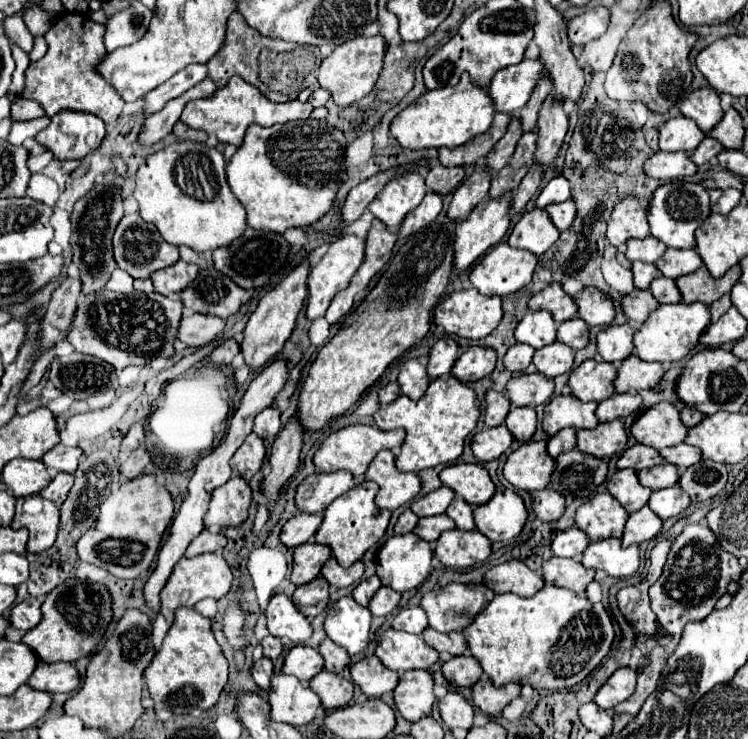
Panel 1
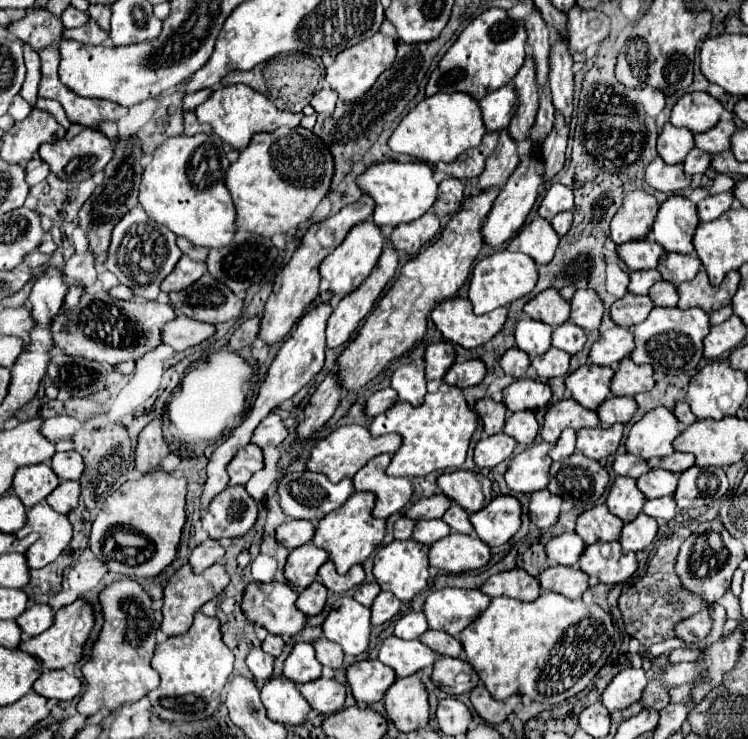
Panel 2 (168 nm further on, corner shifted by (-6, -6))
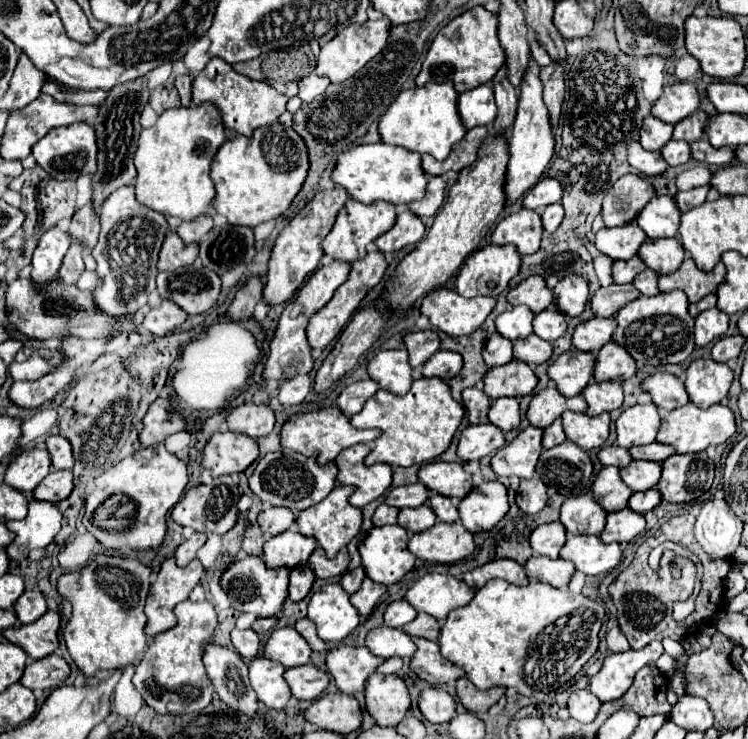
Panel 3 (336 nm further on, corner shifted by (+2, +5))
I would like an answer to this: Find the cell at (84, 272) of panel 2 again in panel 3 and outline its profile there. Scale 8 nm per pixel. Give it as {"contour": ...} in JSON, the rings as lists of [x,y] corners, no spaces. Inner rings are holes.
{"contour":[[[85,204],[79,212],[75,212],[67,232],[73,240],[79,240],[87,250],[93,250],[99,234],[99,216],[91,208],[91,204]]]}

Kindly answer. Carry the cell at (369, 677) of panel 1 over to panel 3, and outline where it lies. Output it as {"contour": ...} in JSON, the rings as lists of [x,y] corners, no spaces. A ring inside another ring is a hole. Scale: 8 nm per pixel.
{"contour":[[[343,644],[329,650],[327,654],[329,674],[333,676],[339,692],[349,696],[363,692],[367,678],[383,662],[385,662],[383,658],[373,656],[367,648],[355,648],[355,646],[343,646]]]}

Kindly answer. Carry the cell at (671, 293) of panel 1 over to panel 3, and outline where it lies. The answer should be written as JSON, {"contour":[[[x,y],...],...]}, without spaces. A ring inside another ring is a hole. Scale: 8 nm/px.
{"contour":[[[647,268],[645,272],[641,272],[641,274],[633,280],[633,284],[635,284],[635,288],[637,288],[641,294],[645,294],[645,296],[657,296],[657,294],[659,294],[657,280],[659,280],[659,276],[657,276],[653,270]]]}

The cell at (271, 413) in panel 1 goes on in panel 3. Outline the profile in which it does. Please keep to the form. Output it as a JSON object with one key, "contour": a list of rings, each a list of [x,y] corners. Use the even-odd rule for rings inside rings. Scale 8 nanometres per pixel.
{"contour":[[[241,404],[227,416],[227,426],[233,432],[247,434],[251,438],[261,438],[267,436],[273,426],[275,426],[275,416],[273,410],[265,404]]]}

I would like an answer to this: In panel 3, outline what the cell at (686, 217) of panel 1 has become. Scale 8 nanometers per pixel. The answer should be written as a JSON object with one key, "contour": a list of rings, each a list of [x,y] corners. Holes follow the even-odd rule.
{"contour":[[[657,194],[637,216],[639,228],[645,230],[649,238],[675,238],[679,230],[681,210],[673,196]]]}

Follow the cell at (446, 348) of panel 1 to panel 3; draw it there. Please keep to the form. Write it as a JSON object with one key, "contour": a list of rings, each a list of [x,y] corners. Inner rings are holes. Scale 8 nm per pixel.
{"contour":[[[433,330],[407,332],[403,340],[409,350],[409,362],[413,368],[423,366],[439,350],[439,344],[441,344],[437,332],[433,332]]]}

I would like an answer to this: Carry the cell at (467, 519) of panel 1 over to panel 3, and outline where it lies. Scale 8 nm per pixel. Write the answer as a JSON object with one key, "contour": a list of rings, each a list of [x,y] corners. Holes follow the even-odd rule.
{"contour":[[[435,494],[431,496],[431,508],[435,512],[435,516],[441,520],[441,522],[457,522],[459,520],[459,512],[457,508],[453,506],[451,498],[447,496],[441,496],[441,494]]]}

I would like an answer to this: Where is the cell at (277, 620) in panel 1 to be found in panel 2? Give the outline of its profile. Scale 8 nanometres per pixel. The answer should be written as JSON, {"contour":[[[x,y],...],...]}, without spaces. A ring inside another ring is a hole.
{"contour":[[[249,583],[241,609],[247,621],[265,627],[273,635],[295,635],[305,625],[305,615],[295,607],[297,591],[287,583]]]}

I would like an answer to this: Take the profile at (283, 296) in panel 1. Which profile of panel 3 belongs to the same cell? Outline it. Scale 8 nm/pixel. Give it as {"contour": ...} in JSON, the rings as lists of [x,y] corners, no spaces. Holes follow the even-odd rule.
{"contour":[[[341,186],[327,192],[317,192],[315,198],[281,230],[271,250],[267,282],[263,288],[263,300],[269,306],[279,306],[283,302],[289,302],[293,294],[301,288],[305,278],[317,270],[317,264],[323,256],[321,240],[331,232],[337,212],[345,206],[347,200],[349,200],[349,194]]]}

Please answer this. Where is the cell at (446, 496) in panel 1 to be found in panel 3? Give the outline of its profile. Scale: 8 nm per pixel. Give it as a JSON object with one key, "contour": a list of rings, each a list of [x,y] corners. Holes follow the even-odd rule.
{"contour":[[[415,482],[393,488],[385,502],[395,508],[409,508],[409,506],[421,506],[427,500],[429,500],[429,488],[425,488],[425,484],[421,482]]]}

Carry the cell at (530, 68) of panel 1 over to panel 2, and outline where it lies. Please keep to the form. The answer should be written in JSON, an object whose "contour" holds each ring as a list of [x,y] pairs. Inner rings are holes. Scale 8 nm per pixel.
{"contour":[[[505,85],[479,101],[481,119],[487,131],[501,131],[509,125],[513,117],[513,107],[517,107],[517,97],[511,85]]]}

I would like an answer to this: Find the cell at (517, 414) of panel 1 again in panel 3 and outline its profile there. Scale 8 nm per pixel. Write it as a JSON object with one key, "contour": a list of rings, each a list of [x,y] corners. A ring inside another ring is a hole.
{"contour":[[[499,398],[489,408],[489,422],[501,428],[503,432],[519,428],[521,422],[521,410],[519,402],[515,398]]]}

